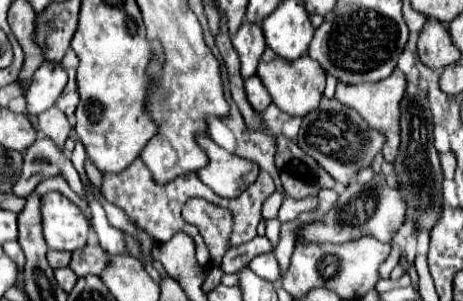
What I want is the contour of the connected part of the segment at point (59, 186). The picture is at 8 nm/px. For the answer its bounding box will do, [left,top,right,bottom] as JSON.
[34,177,92,221]

